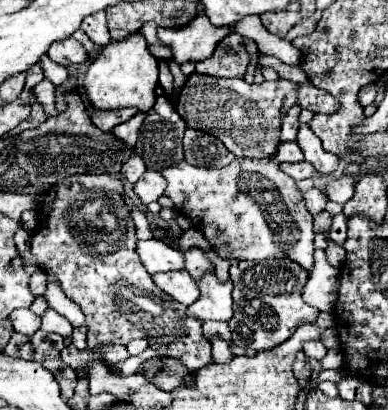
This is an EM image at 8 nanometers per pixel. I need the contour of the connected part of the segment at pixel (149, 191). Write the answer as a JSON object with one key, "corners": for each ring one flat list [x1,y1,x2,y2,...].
{"corners":[[146,170,144,176,134,184,134,192,142,200,142,204,150,204,158,200,164,194,164,188,166,188,166,180,162,178,160,172,154,170]]}

